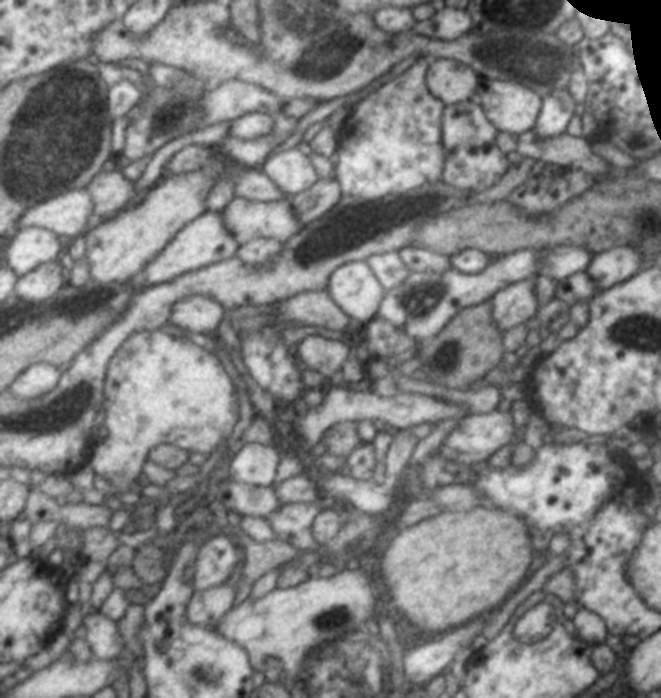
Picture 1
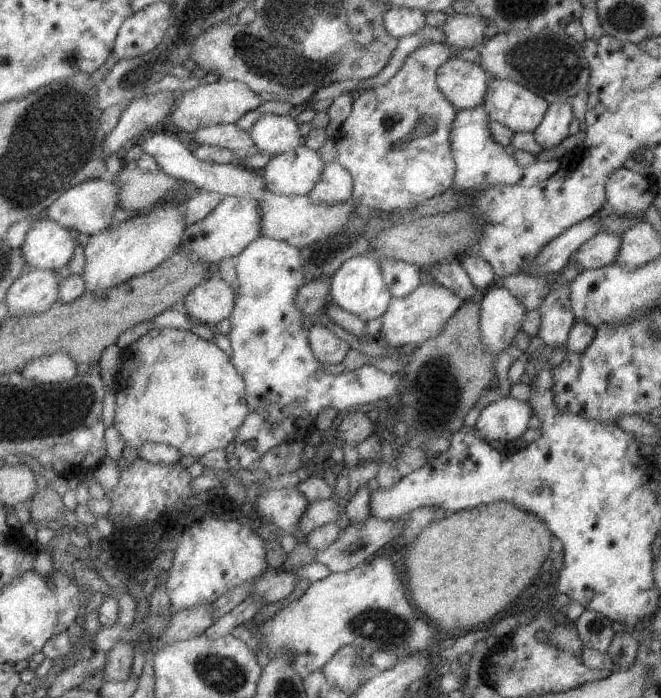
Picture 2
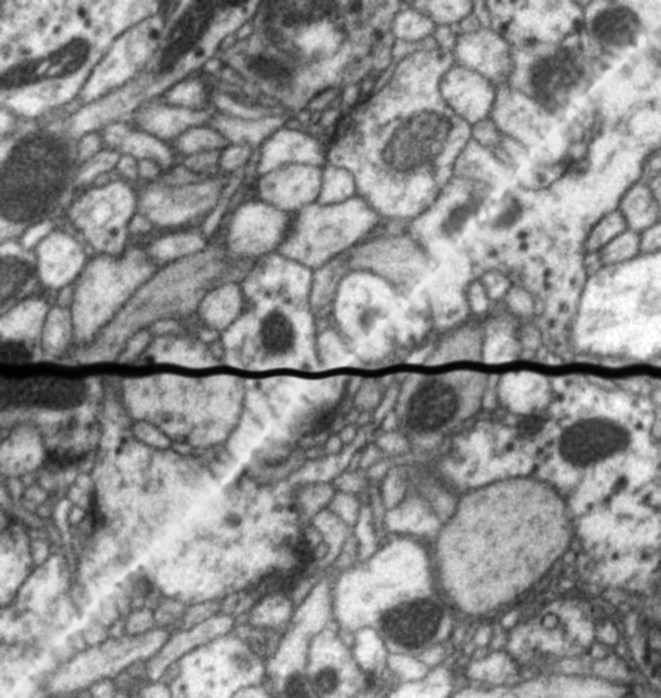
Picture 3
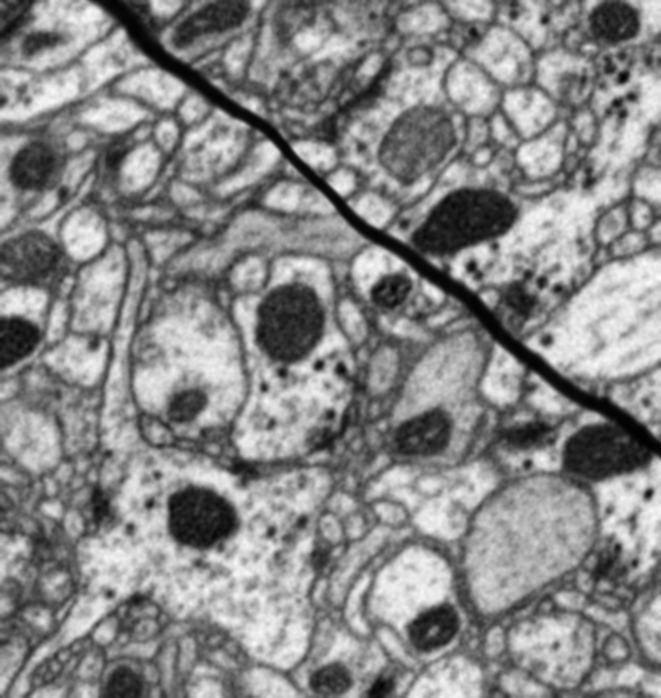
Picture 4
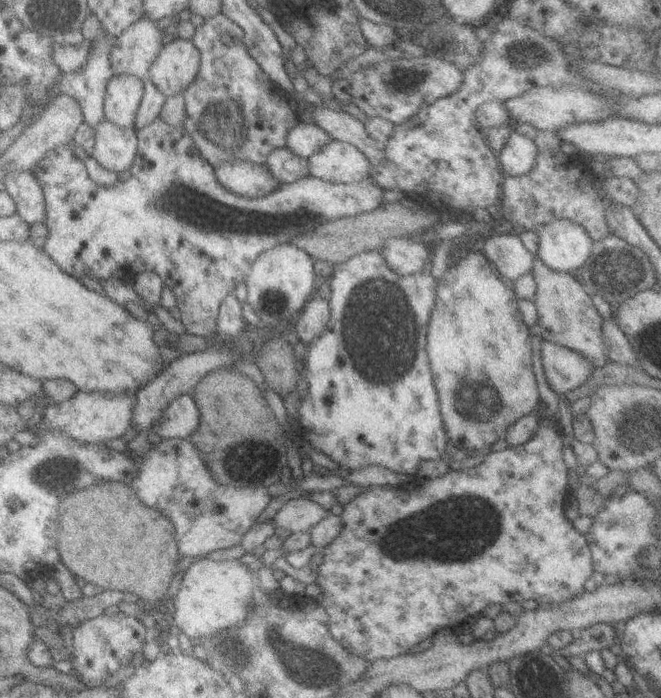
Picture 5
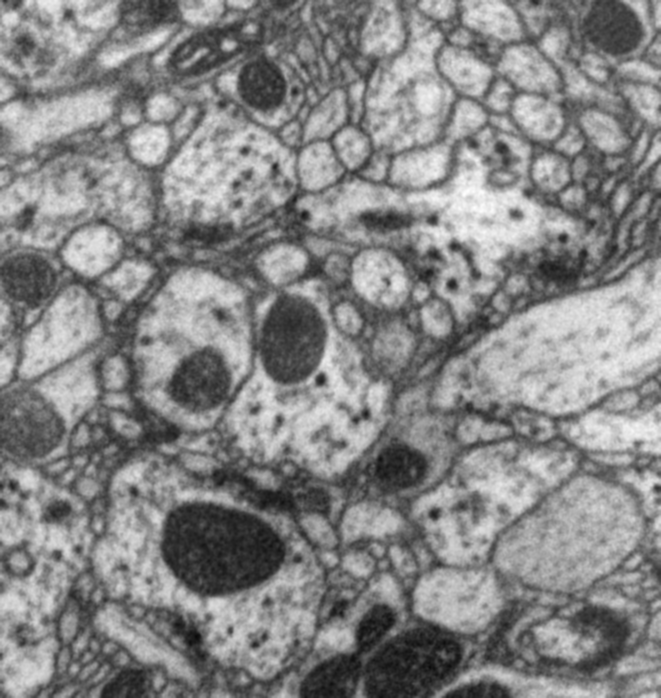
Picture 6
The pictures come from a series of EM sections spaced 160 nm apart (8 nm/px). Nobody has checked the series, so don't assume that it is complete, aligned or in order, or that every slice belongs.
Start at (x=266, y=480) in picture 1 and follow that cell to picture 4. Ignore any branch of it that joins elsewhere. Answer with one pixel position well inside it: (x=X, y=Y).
(x=301, y=374)

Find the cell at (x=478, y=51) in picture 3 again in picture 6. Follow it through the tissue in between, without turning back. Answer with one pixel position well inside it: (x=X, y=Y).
(x=529, y=71)

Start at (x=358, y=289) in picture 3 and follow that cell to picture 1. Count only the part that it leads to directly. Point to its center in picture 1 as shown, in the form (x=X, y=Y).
(x=353, y=287)

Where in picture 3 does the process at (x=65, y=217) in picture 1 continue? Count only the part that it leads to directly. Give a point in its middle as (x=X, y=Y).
(x=102, y=214)

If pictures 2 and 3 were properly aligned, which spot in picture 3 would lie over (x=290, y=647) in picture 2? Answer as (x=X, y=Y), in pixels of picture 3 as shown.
(x=294, y=634)

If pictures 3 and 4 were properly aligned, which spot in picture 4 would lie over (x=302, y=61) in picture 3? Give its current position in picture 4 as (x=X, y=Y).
(x=299, y=62)

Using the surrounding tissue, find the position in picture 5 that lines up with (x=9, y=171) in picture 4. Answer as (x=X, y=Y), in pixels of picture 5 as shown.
(x=657, y=185)

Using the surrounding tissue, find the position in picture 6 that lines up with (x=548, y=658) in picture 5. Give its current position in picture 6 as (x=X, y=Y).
(x=122, y=667)

